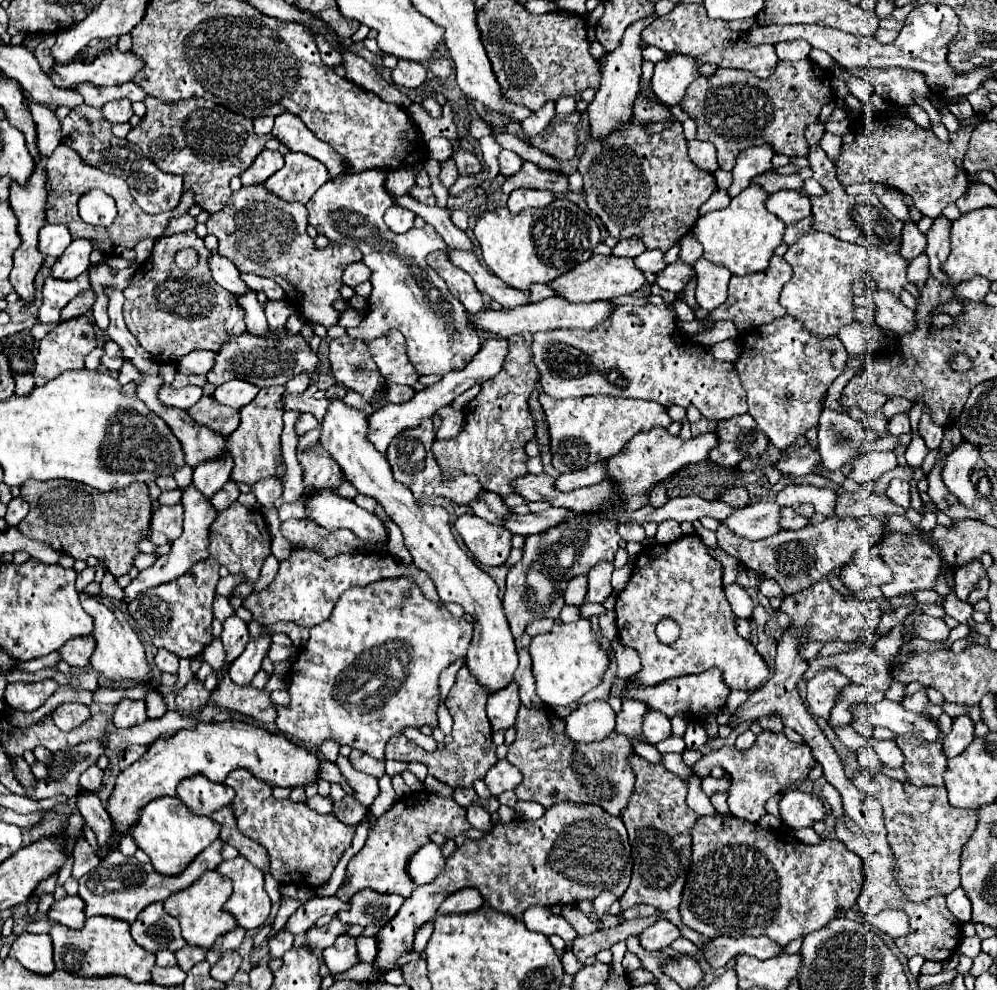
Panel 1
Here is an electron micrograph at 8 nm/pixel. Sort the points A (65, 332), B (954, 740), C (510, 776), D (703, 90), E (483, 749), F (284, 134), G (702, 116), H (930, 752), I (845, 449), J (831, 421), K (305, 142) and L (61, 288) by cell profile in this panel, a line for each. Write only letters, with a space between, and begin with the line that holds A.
A
B
C
D G
E
F K
H
I J
L

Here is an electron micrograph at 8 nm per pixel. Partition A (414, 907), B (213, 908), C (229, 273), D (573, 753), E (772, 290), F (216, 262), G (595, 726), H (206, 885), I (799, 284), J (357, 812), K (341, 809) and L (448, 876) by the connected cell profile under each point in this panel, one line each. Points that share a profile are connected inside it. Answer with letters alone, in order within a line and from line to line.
A L
B H
C F
D
E
G
I
J K

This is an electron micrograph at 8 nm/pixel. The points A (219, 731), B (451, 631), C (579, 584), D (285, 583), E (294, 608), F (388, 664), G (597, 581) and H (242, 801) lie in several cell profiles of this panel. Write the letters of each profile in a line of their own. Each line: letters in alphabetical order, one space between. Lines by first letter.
A
B F
C
D E
G
H

